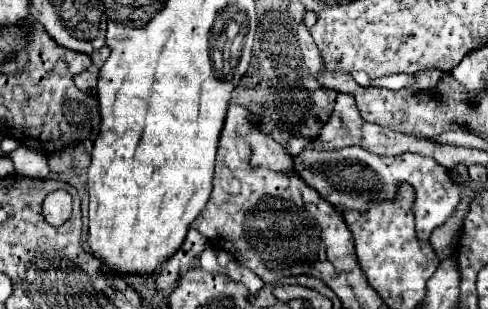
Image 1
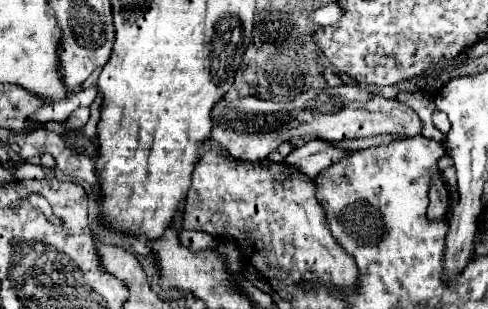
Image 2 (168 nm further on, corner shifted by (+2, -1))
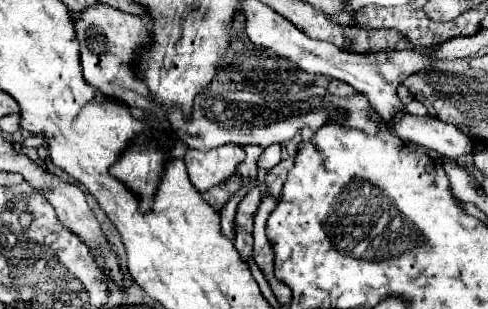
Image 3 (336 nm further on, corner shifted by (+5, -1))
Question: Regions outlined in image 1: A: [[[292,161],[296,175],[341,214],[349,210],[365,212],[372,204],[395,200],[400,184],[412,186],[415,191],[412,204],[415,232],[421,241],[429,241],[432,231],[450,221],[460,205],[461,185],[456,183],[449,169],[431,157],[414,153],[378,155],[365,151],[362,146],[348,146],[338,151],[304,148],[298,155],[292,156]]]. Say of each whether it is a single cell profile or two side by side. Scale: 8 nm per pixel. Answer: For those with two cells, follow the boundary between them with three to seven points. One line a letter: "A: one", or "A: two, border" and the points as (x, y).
A: one

